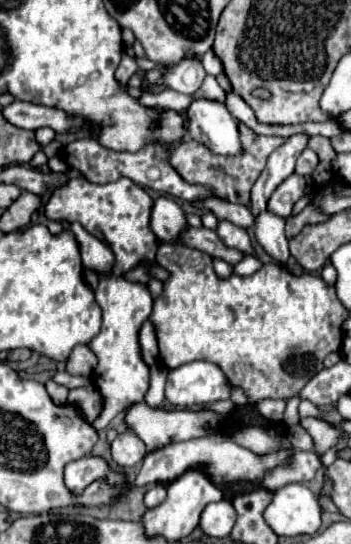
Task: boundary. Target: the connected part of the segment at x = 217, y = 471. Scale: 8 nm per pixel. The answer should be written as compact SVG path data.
M209 435L209 437L199 437L193 441L183 441L183 443L169 443L165 447L159 447L159 449L147 453L143 469L135 479L135 485L147 485L147 483L155 483L155 481L169 483L169 481L177 479L179 475L183 475L191 467L205 467L205 471L209 473L209 477L215 483L231 483L231 481L239 481L239 479L255 481L255 479L263 479L263 475L269 469L273 469L275 465L285 465L285 463L287 463L287 457L283 451L259 457L259 455L251 453L249 449L239 447L231 437Z

